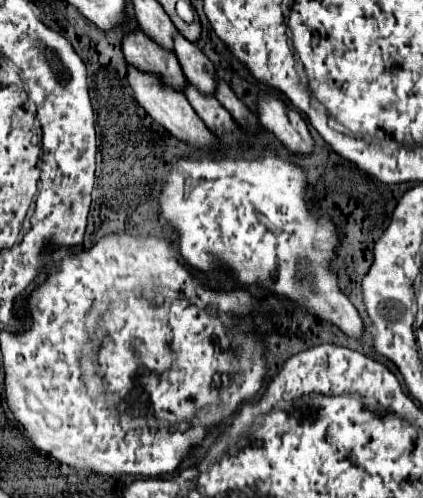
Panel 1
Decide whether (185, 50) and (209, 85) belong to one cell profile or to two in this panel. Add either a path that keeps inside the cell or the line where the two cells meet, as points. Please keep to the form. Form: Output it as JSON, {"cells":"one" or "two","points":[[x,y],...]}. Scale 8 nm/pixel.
{"cells":"one","points":[[192,74]]}

